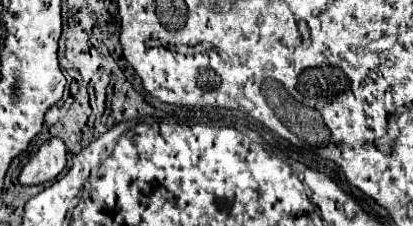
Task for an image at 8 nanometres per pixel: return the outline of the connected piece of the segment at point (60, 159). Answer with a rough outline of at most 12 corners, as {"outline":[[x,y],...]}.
{"outline":[[57,137],[21,169],[21,185],[53,181],[67,165],[65,143]]}

